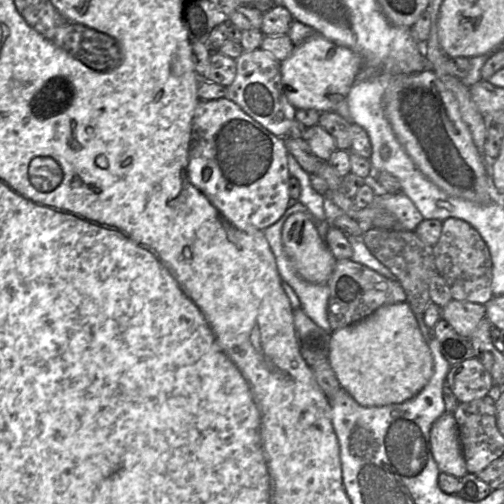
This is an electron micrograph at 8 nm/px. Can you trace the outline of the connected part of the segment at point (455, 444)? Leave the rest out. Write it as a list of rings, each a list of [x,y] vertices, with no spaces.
[[[444,412],[430,432],[431,452],[442,473],[464,477],[468,471],[463,456],[458,424],[453,413]]]

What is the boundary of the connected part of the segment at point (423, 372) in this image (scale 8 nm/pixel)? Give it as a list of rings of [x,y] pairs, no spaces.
[[[408,302],[387,304],[355,324],[331,332],[328,361],[342,389],[366,407],[403,403],[416,396],[434,372],[433,356]]]

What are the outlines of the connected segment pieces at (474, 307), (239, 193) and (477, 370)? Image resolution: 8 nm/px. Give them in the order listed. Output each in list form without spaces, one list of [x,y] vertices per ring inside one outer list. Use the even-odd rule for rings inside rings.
[[[453,299],[441,308],[441,317],[461,336],[470,337],[478,324],[486,318],[486,305]]]
[[[232,100],[200,101],[190,137],[188,177],[236,228],[265,230],[289,207],[290,173],[284,137],[268,131]]]
[[[474,357],[452,365],[447,374],[446,383],[458,402],[470,402],[494,392],[491,374]]]

